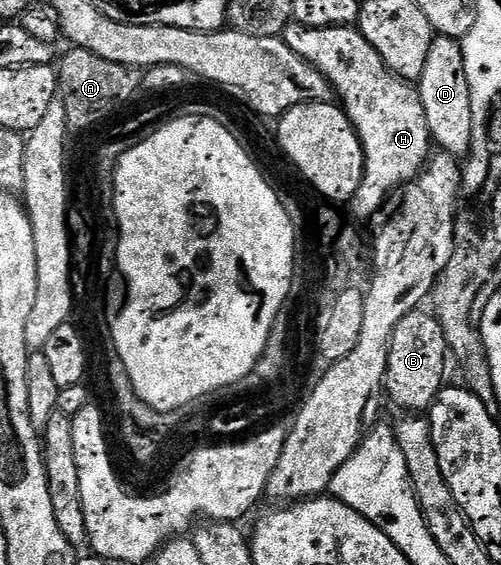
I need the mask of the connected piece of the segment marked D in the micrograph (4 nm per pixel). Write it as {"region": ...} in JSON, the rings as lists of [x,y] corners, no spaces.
{"region":[[[436,35],[430,45],[430,53],[426,56],[426,65],[422,68],[422,77],[418,84],[422,109],[426,109],[426,125],[432,134],[433,144],[441,152],[463,157],[472,147],[472,118],[470,117],[470,84],[466,82],[466,65],[462,61],[462,49],[459,39],[451,39],[445,35]]]}

